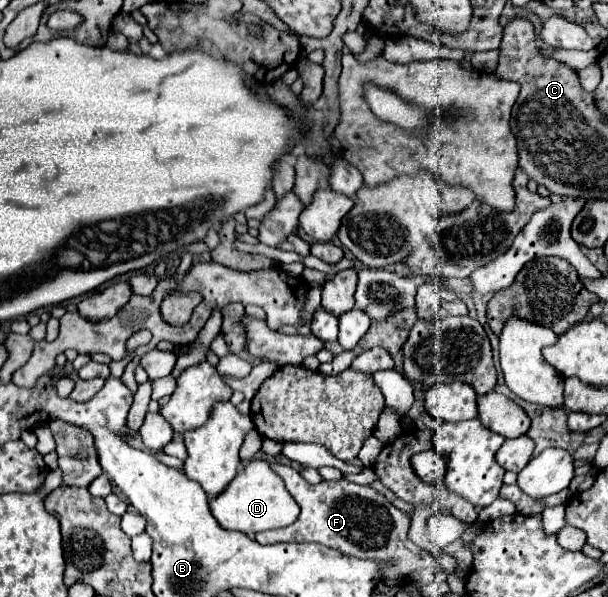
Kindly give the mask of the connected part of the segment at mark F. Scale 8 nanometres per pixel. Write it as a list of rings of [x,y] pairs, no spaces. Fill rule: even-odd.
[[[271,461],[269,465],[285,481],[285,487],[301,507],[301,513],[297,521],[289,527],[257,533],[255,539],[259,543],[267,545],[267,543],[289,543],[289,541],[295,543],[313,541],[359,559],[377,559],[377,561],[393,563],[393,567],[389,567],[391,577],[387,579],[407,579],[413,571],[431,567],[435,563],[429,551],[421,549],[409,539],[407,533],[409,533],[411,517],[405,511],[397,509],[393,503],[389,503],[387,497],[375,491],[373,487],[357,485],[345,479],[321,481],[317,485],[311,485],[299,475],[297,469],[289,465],[283,465],[279,461]]]

